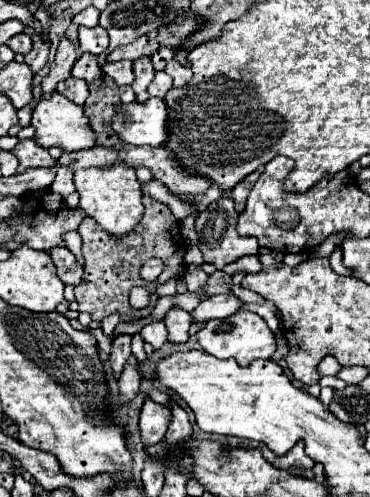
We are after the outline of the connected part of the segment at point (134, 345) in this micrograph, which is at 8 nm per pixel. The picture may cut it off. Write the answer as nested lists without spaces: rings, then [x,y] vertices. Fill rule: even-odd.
[[[138,333],[132,335],[131,351],[136,354],[136,358],[138,358],[138,362],[140,362],[140,364],[144,364],[144,362],[146,362],[146,358],[148,358],[148,356],[146,356],[146,352],[144,352],[144,340],[142,340]]]

